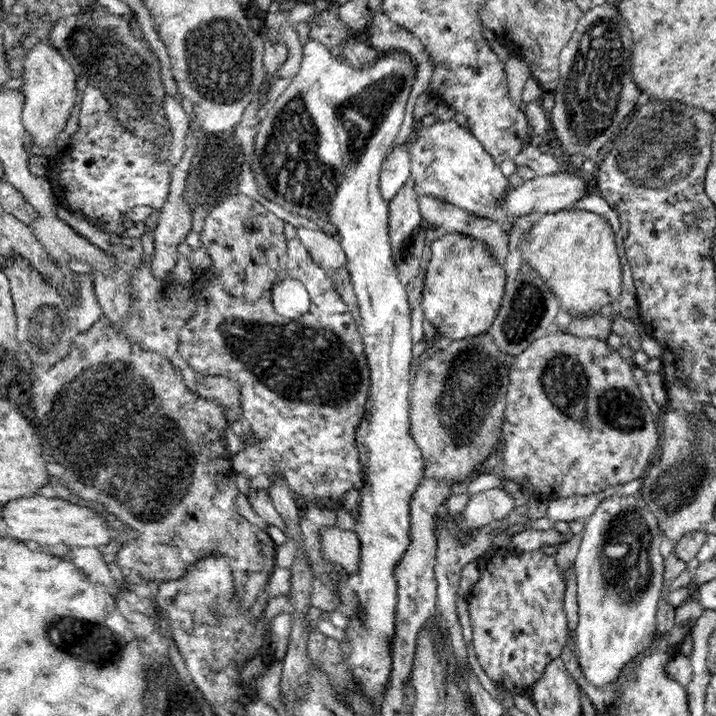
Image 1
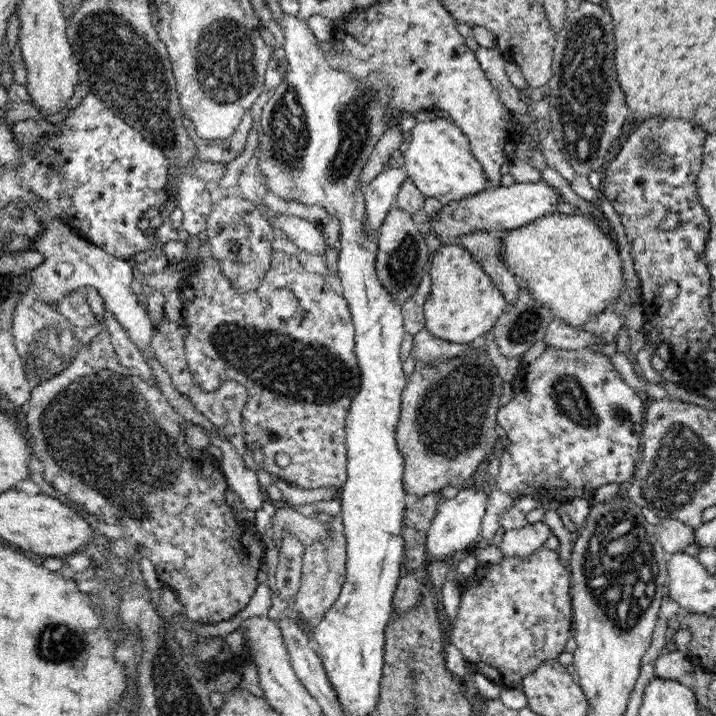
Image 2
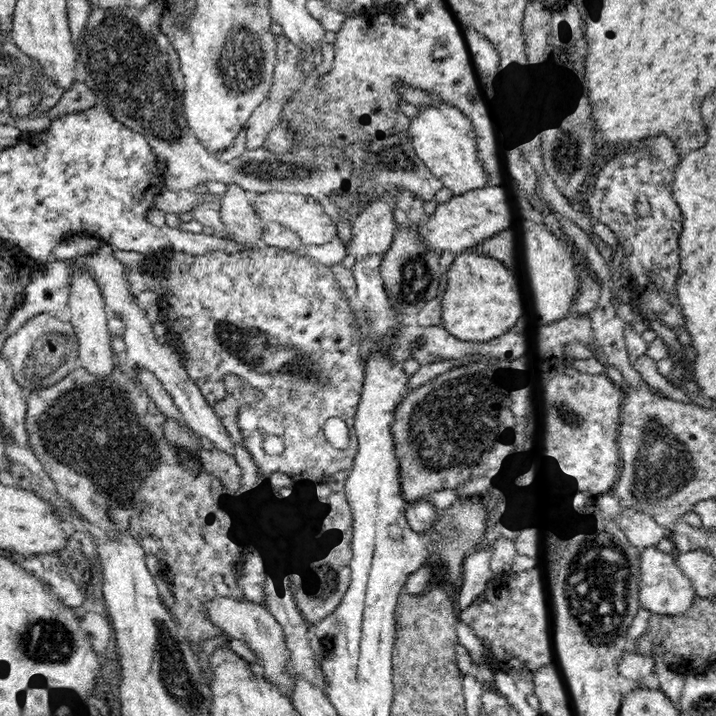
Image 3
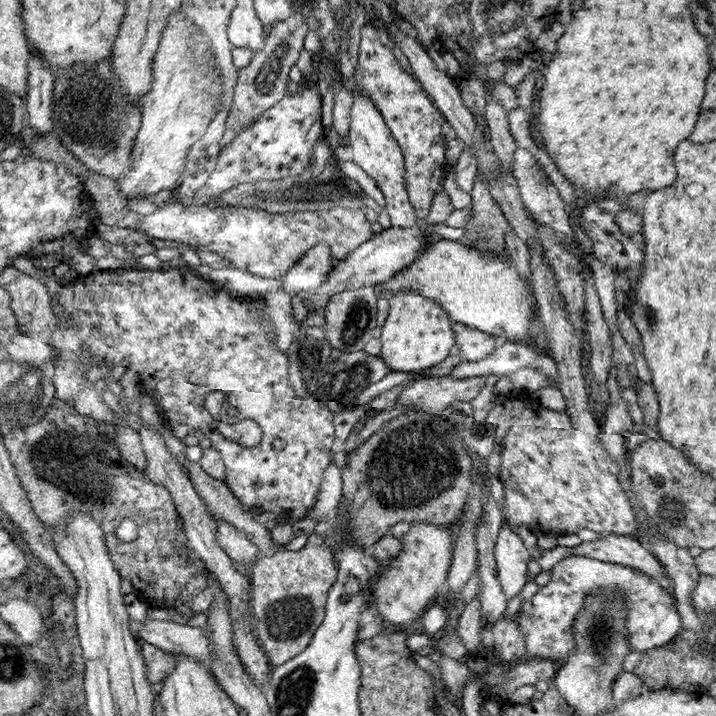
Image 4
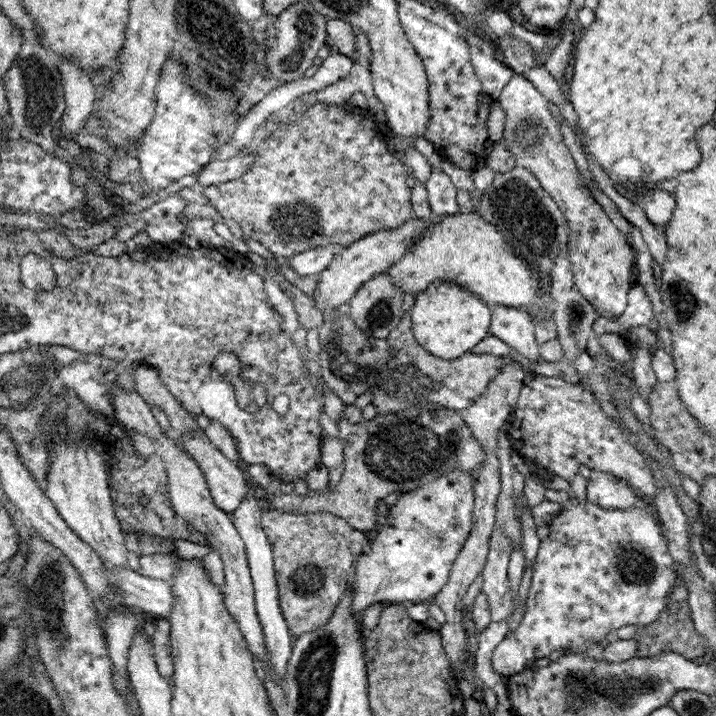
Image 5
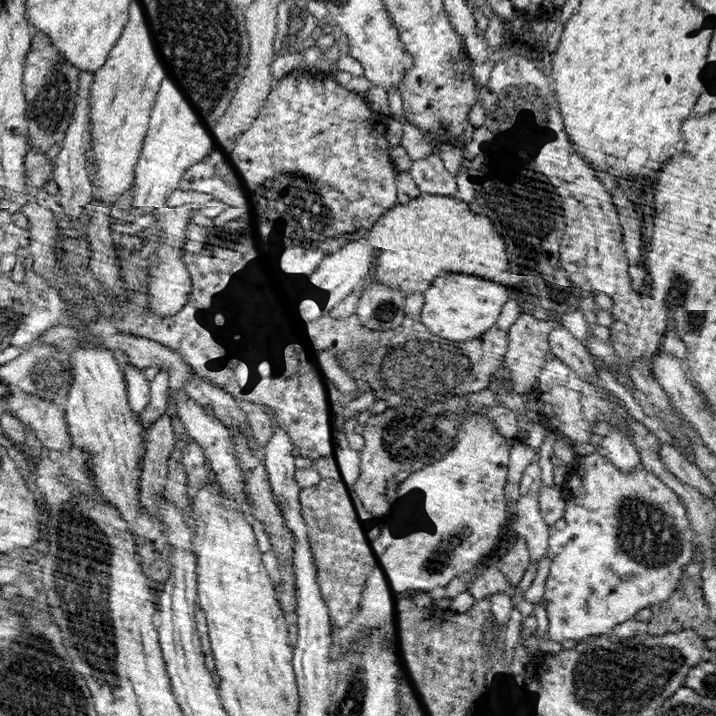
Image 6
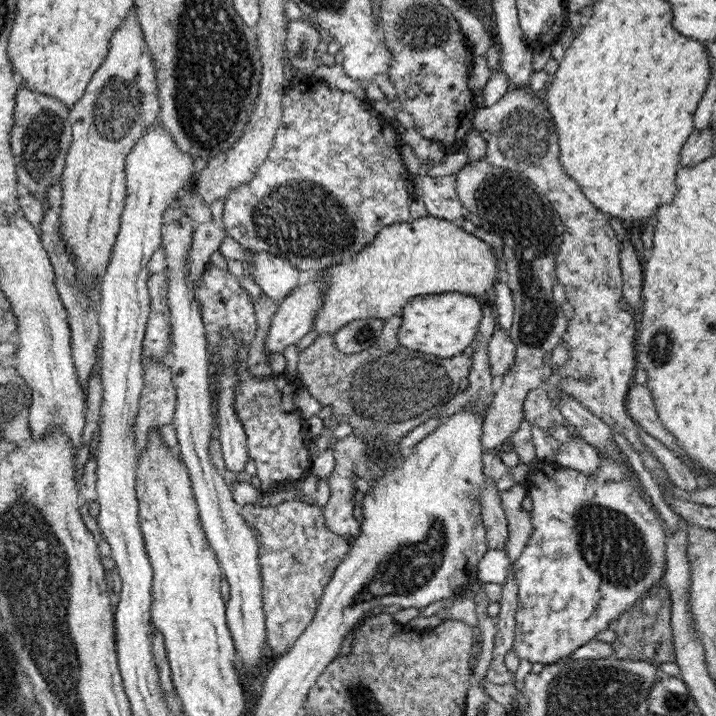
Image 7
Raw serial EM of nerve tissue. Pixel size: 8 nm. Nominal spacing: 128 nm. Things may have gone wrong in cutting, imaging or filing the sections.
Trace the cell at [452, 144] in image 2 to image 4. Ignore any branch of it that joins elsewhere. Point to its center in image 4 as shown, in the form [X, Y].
[373, 146]

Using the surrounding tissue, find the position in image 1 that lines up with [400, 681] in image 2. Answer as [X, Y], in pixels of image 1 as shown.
[413, 687]

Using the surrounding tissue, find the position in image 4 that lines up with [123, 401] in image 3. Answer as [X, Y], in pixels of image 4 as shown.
[110, 433]

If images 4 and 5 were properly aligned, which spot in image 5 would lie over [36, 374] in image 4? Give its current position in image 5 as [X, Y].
[54, 345]

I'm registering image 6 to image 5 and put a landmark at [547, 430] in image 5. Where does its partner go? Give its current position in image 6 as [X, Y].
[572, 409]

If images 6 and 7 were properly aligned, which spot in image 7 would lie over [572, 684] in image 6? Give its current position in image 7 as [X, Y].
[549, 702]

